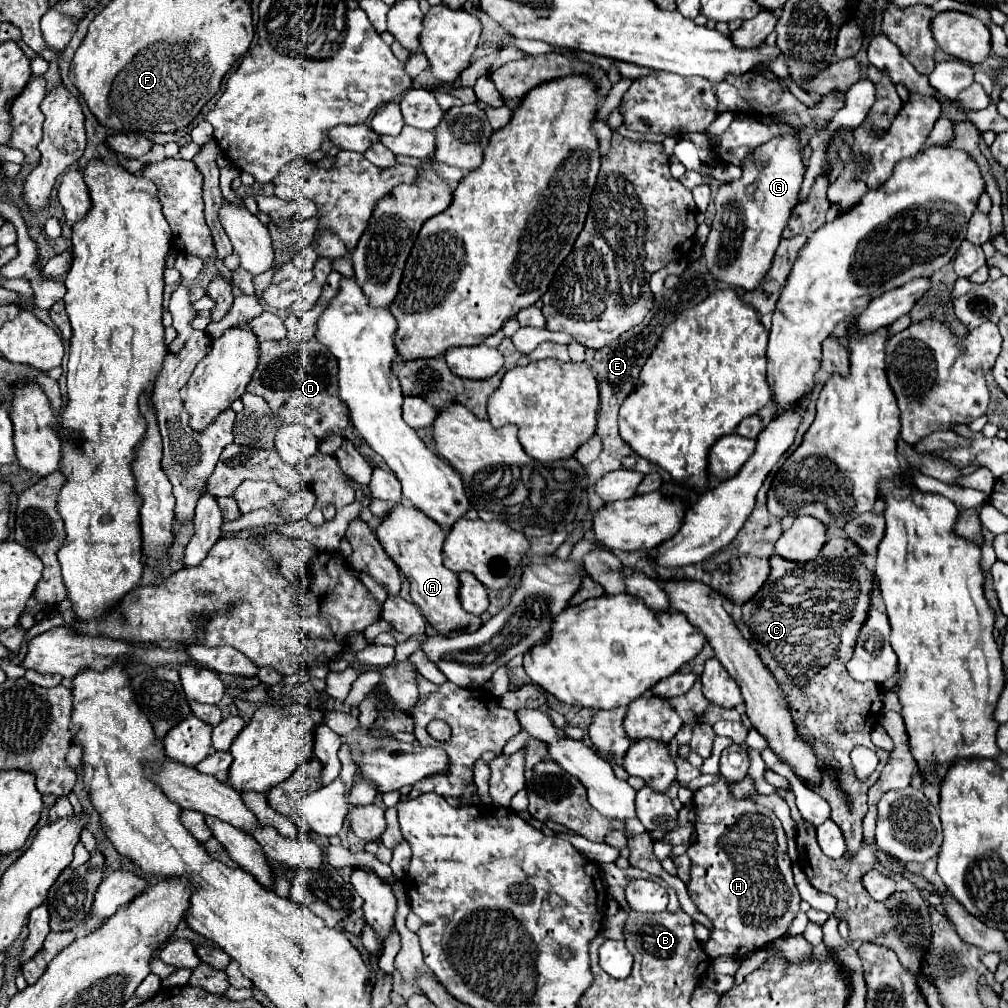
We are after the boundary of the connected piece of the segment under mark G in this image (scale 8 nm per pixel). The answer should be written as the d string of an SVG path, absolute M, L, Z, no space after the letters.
M831 91L823 95L815 107L809 107L809 123L795 127L787 135L773 137L771 141L759 145L755 153L749 153L741 165L741 179L733 179L719 187L715 195L715 219L703 253L707 257L707 269L717 281L731 287L743 287L747 291L755 289L771 267L775 249L781 241L781 231L785 229L793 207L799 203L799 191L807 163L803 159L803 149L809 147L809 139L823 131L833 115L845 105L843 91Z

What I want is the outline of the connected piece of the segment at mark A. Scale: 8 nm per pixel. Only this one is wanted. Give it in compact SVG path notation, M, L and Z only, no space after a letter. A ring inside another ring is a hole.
M395 505L387 513L387 517L379 523L377 539L409 579L411 601L421 609L423 617L441 635L457 635L463 631L471 631L471 627L483 625L481 617L467 613L459 605L459 579L457 579L457 573L451 573L451 569L443 565L445 533L435 521L431 521L425 513L421 513L415 507Z

